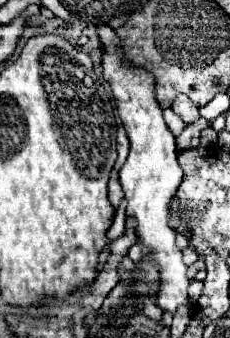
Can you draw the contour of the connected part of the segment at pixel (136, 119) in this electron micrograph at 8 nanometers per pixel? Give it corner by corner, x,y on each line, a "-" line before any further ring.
97,25
97,33
105,47
103,77
111,83
119,117
131,141
129,157
119,171
119,181
127,199
127,217
133,217
137,221
137,241
149,249
149,253
143,255
143,259
149,259
159,269
159,289
153,297
153,303
161,307
165,313
175,315
175,311
189,301
187,287
191,283
191,279
187,277
187,265
183,263
183,249
177,247
177,233
169,225
171,201
183,179
183,171
177,163
175,137
167,129
161,115
161,107
153,95
153,75
149,75
145,69
133,69
131,65
125,65
125,61
121,61
119,39
111,27

